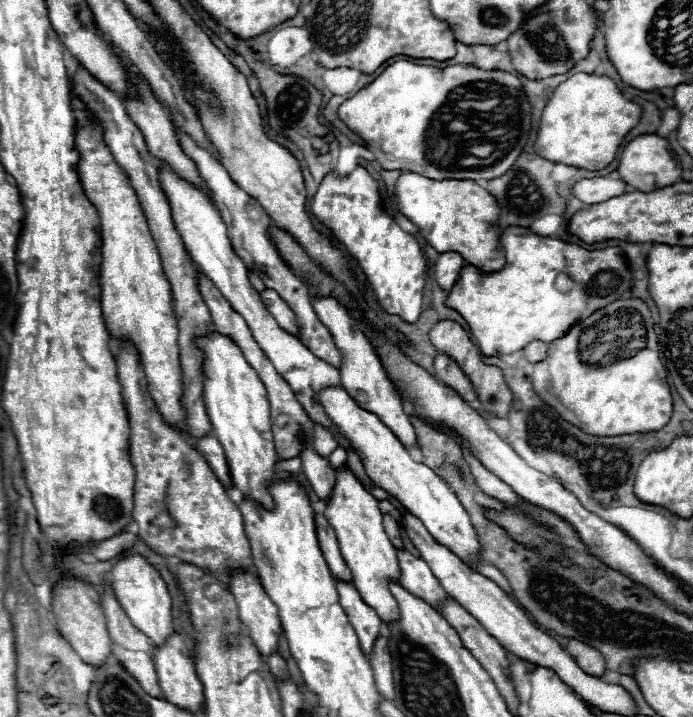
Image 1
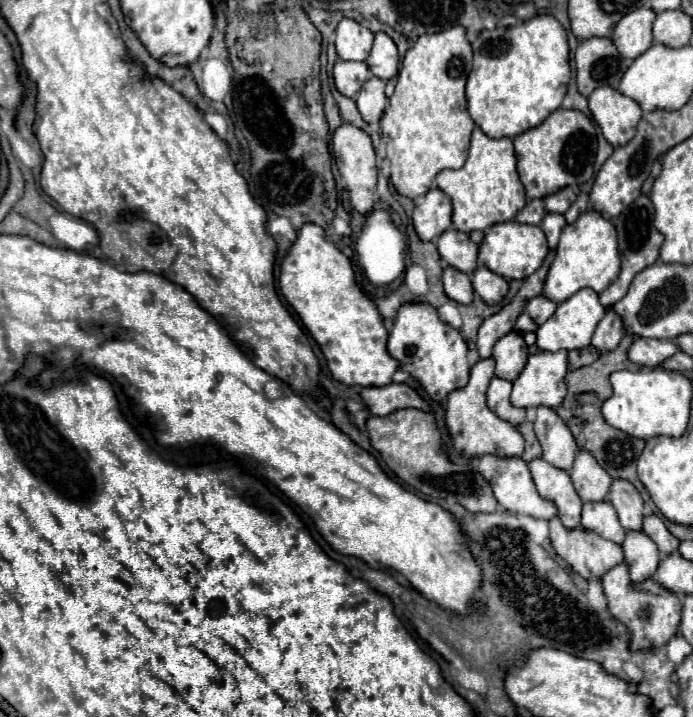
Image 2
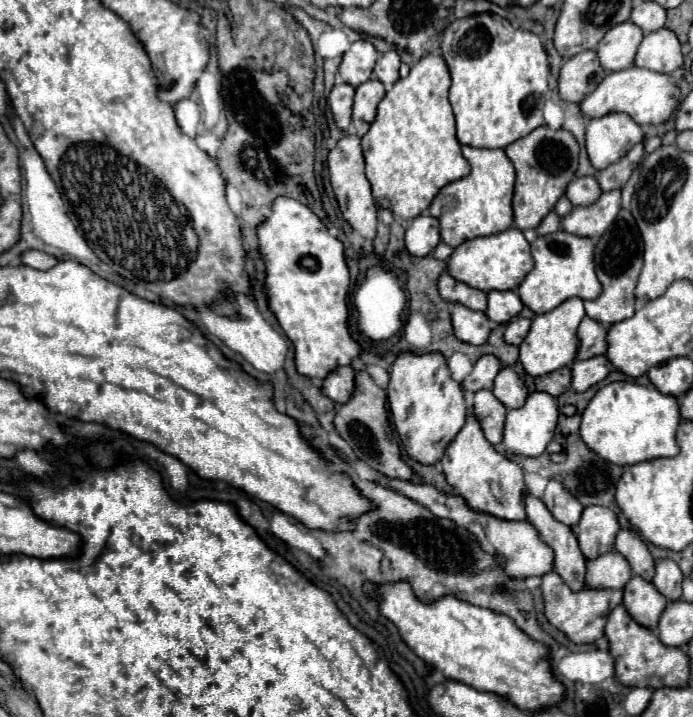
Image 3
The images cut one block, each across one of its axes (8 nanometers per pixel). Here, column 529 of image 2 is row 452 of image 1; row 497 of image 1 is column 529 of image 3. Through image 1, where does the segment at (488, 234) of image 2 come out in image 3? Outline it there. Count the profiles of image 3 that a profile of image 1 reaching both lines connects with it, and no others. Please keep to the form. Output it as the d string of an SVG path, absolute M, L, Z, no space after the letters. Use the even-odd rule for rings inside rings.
M512 226L492 236L466 240L452 252L452 256L448 258L446 270L456 280L466 282L468 286L478 288L482 292L490 292L490 290L514 290L524 280L524 276L532 270L532 266L534 266L534 260L530 254L530 244L524 238L524 232Z

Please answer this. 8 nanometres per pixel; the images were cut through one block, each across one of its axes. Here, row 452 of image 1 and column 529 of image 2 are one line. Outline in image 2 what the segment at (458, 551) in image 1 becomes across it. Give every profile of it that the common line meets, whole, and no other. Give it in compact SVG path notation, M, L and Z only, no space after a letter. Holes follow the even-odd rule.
M560 350L560 352L538 352L534 356L528 358L522 374L514 380L514 388L512 388L512 396L510 402L516 408L538 408L538 406L548 406L548 408L558 408L564 398L566 398L566 376L568 370L568 352Z

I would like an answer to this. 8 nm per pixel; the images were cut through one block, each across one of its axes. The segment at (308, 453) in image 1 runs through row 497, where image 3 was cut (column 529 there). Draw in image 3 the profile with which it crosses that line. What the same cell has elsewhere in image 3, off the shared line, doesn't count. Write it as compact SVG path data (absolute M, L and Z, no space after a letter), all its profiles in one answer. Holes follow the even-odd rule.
M518 316L516 320L510 320L510 324L506 326L506 332L504 332L504 340L508 344L518 346L526 338L526 334L530 332L530 326L532 326L532 320L530 318Z

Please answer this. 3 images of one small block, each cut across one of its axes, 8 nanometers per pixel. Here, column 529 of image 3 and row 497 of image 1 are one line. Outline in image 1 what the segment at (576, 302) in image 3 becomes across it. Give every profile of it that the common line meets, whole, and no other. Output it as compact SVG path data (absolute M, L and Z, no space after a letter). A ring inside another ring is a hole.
M350 470L336 472L334 496L326 504L324 516L336 532L340 552L352 572L352 584L360 592L362 600L376 608L380 620L384 624L392 624L392 620L400 620L400 610L396 608L396 598L388 592L388 580L396 580L400 584L400 566L396 548L388 540L382 528L382 514L378 510L378 500L364 490L364 486L352 476Z

